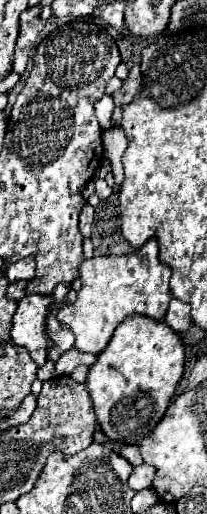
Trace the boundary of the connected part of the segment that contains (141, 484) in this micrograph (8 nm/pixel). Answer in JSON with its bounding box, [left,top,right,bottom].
[129,463,155,491]

